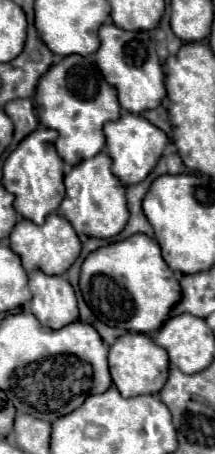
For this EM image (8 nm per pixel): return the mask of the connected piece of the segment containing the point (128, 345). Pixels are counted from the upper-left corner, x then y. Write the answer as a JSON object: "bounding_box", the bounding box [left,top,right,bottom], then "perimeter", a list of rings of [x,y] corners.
{"bounding_box":[109,332,169,396],"perimeter":[[[127,332],[115,340],[115,344],[109,348],[109,368],[115,388],[121,392],[121,396],[141,396],[141,394],[157,394],[169,374],[169,360],[167,352],[157,346],[147,334],[139,332]]]}

